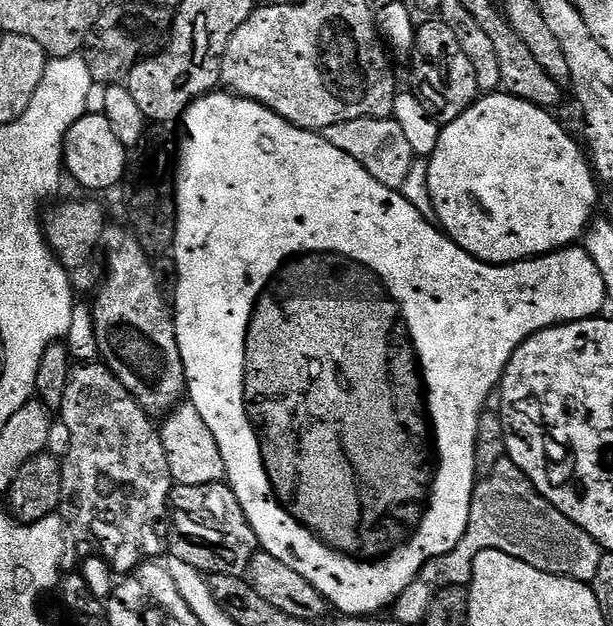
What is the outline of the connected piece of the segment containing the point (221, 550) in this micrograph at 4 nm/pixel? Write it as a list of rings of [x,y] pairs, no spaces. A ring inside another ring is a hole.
[[[223,481],[210,484],[194,484],[193,486],[173,485],[170,495],[170,518],[180,534],[188,538],[176,538],[172,542],[171,557],[190,564],[190,568],[200,571],[205,576],[214,574],[229,574],[235,578],[241,577],[247,571],[252,555],[257,553],[258,543],[256,533],[250,528],[231,486]]]

